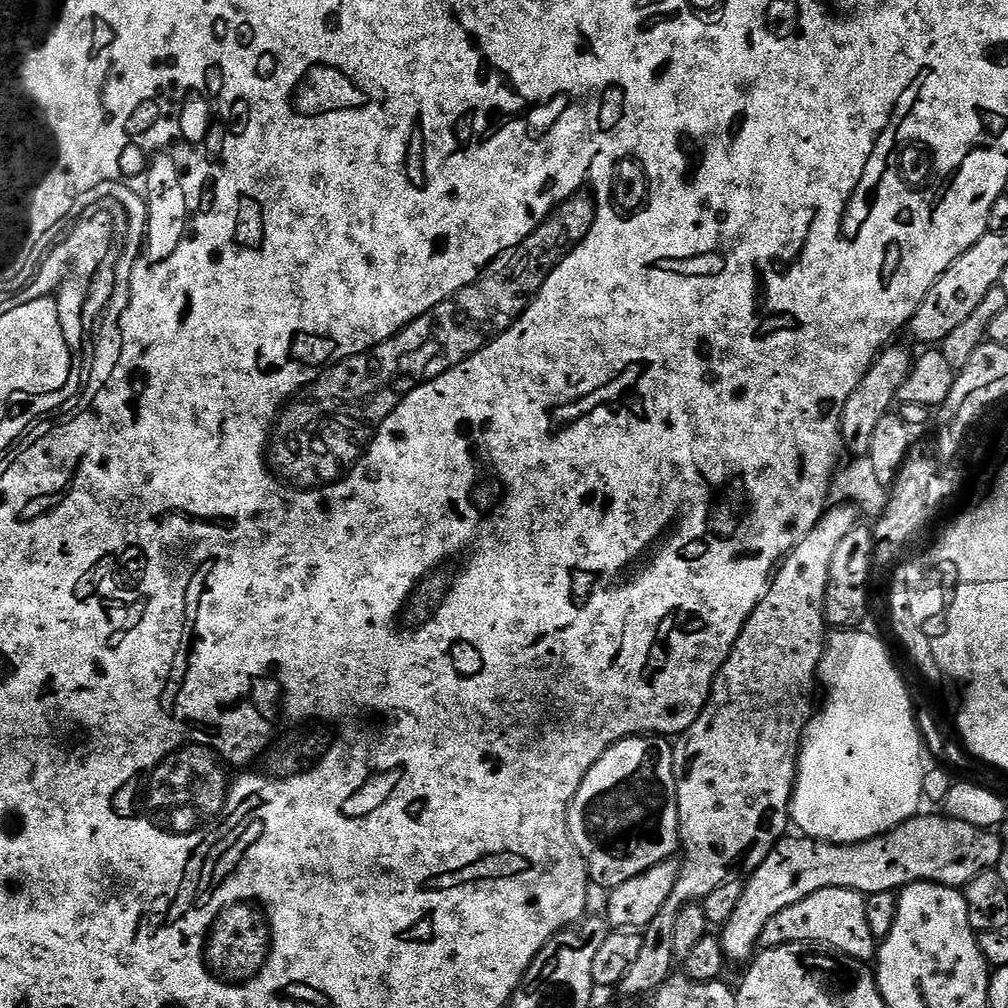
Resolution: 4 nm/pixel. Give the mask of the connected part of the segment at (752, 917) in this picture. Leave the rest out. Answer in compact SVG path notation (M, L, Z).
M917 814L905 824L899 824L894 830L870 838L861 844L827 844L824 840L809 840L800 834L785 835L783 840L772 847L770 854L766 854L762 866L758 866L758 870L747 877L742 902L738 902L734 914L722 925L719 937L724 946L725 956L732 962L751 961L758 951L762 930L766 930L770 918L782 914L782 910L802 902L810 894L818 894L818 890L845 888L873 896L879 892L899 893L901 888L931 884L963 889L982 873L1001 867L999 864L1004 856L1004 848L1000 845L995 831L979 828L970 822L951 820L946 814L924 815Z

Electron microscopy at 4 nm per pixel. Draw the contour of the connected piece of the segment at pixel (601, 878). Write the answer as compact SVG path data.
M655 734L627 736L611 744L590 766L590 774L578 786L578 794L568 808L568 834L580 857L588 863L588 874L593 881L605 884L605 889L617 888L630 878L638 878L650 866L673 859L681 851L680 819L678 818L678 786L674 748L665 737Z

